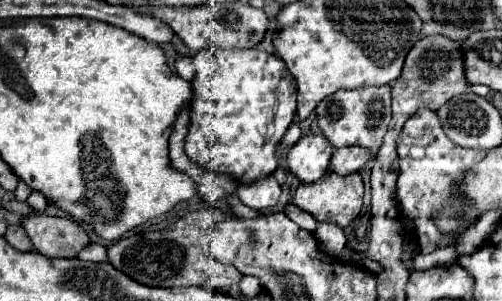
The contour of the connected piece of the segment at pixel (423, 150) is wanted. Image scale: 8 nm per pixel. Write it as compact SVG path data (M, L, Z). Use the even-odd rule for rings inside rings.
M420 109L416 115L412 115L406 123L404 129L396 141L398 149L398 159L400 159L400 173L396 181L396 199L402 209L402 213L410 215L414 221L414 229L418 235L420 251L422 253L432 253L434 249L446 247L454 243L454 235L442 235L436 225L432 225L430 215L438 211L440 207L450 205L450 193L452 193L452 183L462 177L462 173L478 163L486 153L472 151L458 147L456 143L448 141L446 133L442 131L440 119L436 111L432 109Z

